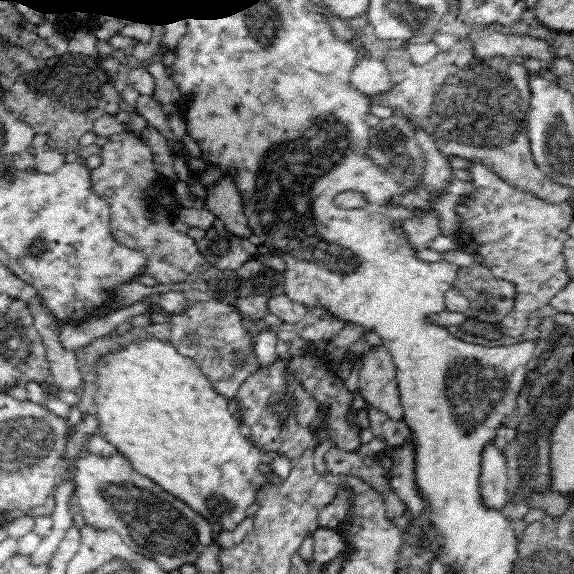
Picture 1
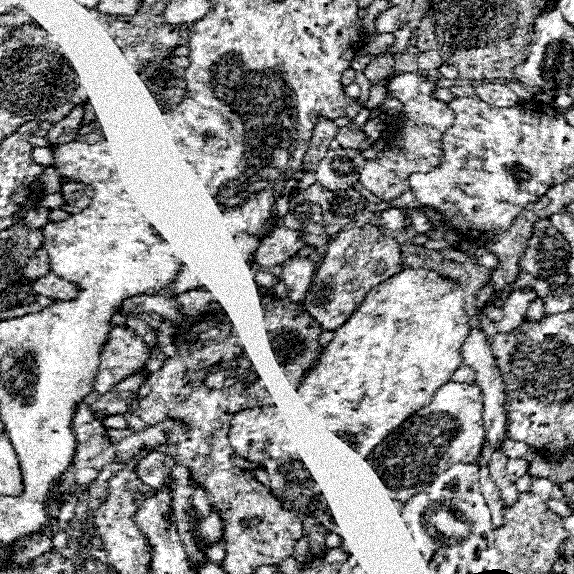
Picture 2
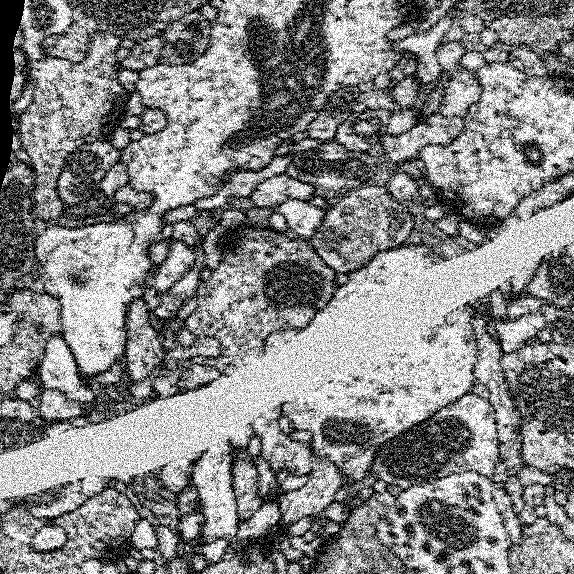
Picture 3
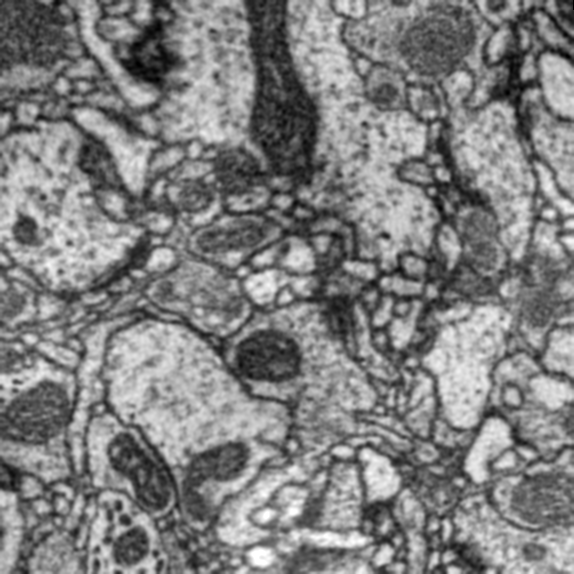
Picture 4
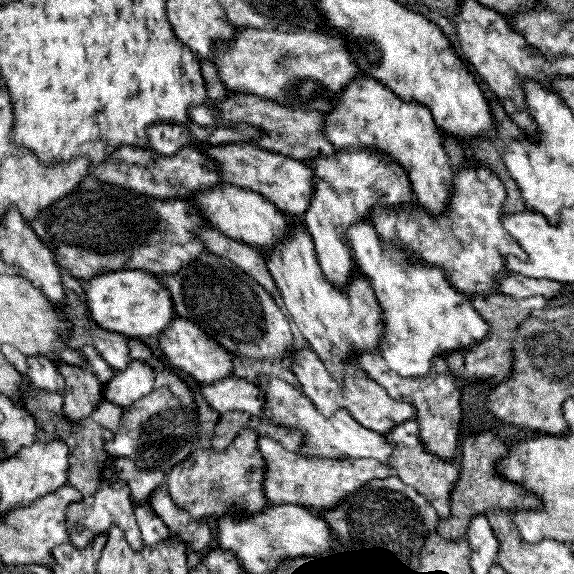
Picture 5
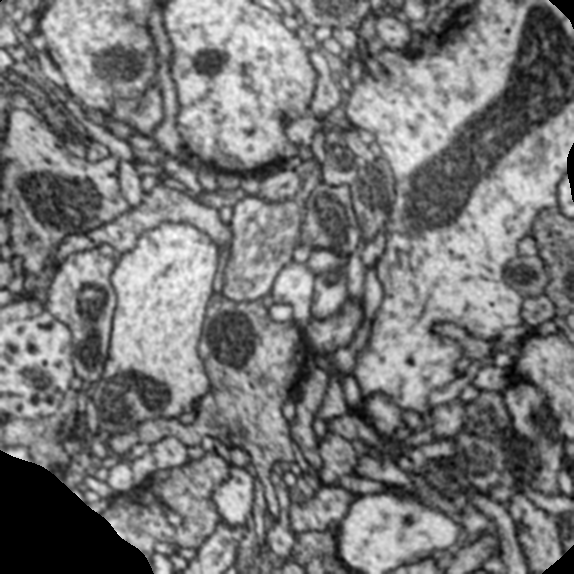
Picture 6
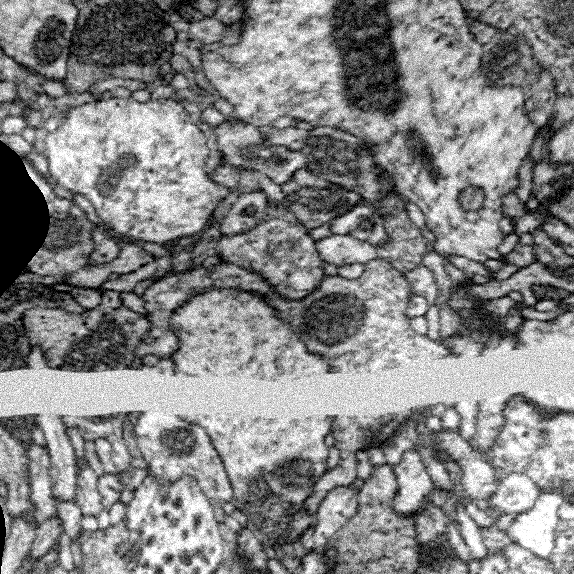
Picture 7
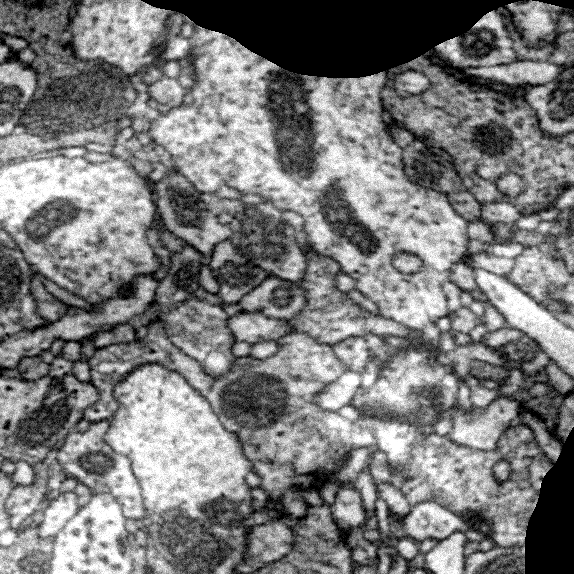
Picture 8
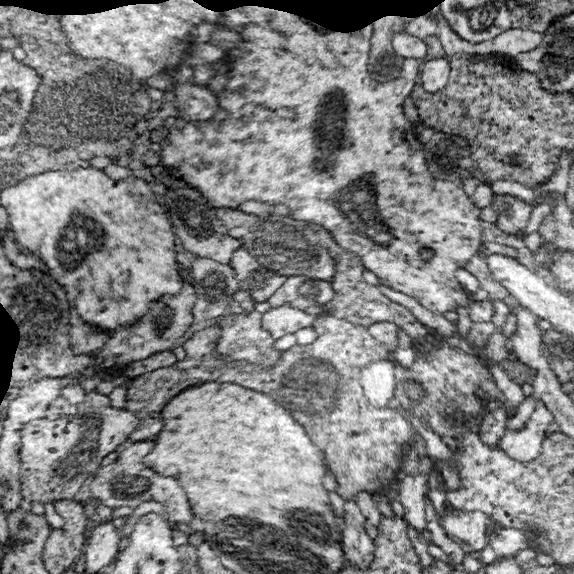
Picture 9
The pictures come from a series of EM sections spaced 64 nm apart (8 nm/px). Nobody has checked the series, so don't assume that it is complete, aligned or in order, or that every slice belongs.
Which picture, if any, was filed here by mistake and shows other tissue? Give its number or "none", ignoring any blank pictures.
5

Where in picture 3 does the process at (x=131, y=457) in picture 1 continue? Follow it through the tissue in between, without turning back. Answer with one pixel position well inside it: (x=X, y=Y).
(x=418, y=359)

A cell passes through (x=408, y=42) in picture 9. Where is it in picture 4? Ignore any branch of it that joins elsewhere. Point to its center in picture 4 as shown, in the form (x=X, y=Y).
(x=348, y=0)

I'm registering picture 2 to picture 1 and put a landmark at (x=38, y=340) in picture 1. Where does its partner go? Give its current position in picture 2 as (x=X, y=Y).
(x=526, y=258)

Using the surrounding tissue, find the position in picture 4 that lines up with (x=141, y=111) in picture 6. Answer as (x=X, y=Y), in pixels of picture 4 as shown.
(x=20, y=299)

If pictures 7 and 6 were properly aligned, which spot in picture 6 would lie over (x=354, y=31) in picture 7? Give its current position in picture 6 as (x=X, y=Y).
(x=472, y=141)

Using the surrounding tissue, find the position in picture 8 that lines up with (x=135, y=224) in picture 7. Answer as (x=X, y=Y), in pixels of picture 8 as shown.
(x=74, y=280)

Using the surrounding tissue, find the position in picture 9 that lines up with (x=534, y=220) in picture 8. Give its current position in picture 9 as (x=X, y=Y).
(x=543, y=196)

